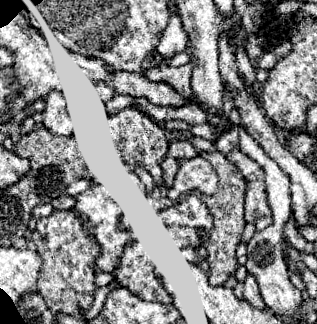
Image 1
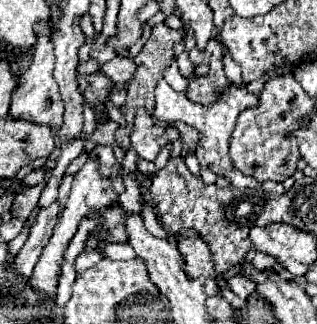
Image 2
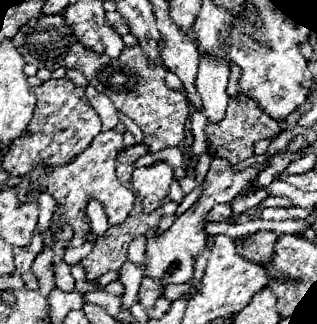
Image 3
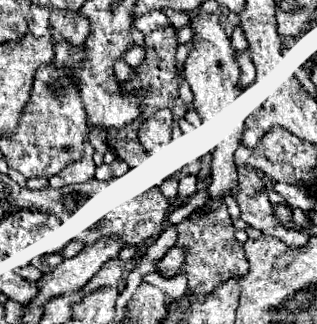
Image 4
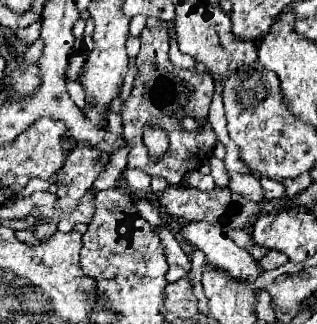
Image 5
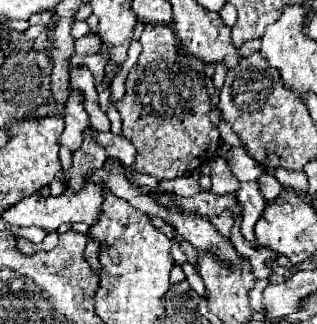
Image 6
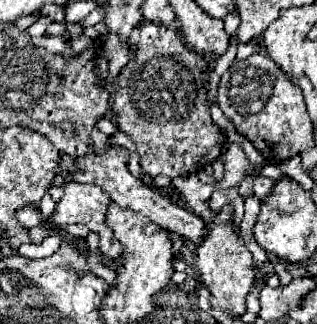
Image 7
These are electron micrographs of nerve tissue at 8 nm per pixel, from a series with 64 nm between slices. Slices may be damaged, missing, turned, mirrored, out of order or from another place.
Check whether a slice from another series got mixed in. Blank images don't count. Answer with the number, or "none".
none

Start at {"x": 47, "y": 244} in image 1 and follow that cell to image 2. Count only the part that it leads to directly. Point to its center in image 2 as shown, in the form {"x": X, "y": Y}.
{"x": 264, "y": 147}

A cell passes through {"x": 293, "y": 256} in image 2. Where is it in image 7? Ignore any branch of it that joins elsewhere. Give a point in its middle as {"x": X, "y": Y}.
{"x": 290, "y": 226}

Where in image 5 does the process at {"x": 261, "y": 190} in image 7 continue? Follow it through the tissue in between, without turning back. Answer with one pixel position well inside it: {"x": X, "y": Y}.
{"x": 273, "y": 190}

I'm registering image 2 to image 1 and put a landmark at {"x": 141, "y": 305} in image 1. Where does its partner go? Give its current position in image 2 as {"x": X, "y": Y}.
{"x": 236, "y": 52}

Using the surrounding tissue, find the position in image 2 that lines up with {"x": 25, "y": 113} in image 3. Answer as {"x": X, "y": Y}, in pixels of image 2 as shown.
{"x": 297, "y": 131}

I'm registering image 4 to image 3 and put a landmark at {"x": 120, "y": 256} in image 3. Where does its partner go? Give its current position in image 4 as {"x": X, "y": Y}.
{"x": 172, "y": 56}

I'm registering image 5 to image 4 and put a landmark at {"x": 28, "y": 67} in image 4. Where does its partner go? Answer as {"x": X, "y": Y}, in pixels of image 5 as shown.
{"x": 285, "y": 72}

